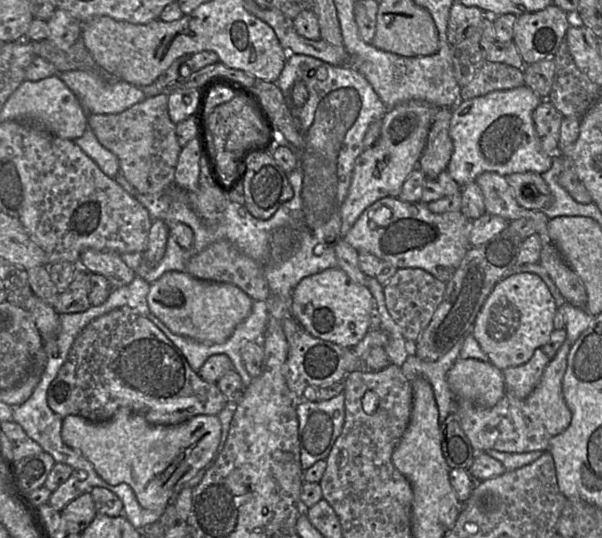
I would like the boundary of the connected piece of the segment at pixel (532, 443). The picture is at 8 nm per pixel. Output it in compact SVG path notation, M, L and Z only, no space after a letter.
M566 339L547 364L538 385L524 399L506 392L491 408L481 408L467 400L455 400L455 414L476 452L487 450L510 453L546 451L551 438L563 432L570 425L572 414L563 397L562 379L571 346Z

